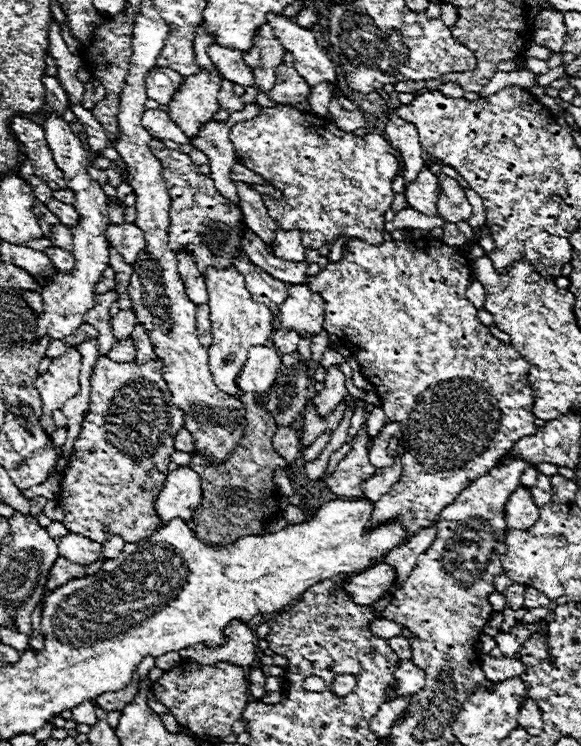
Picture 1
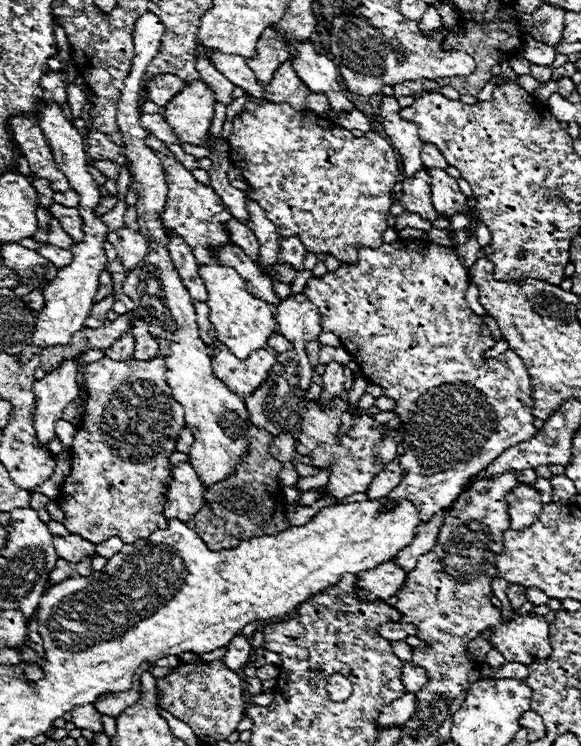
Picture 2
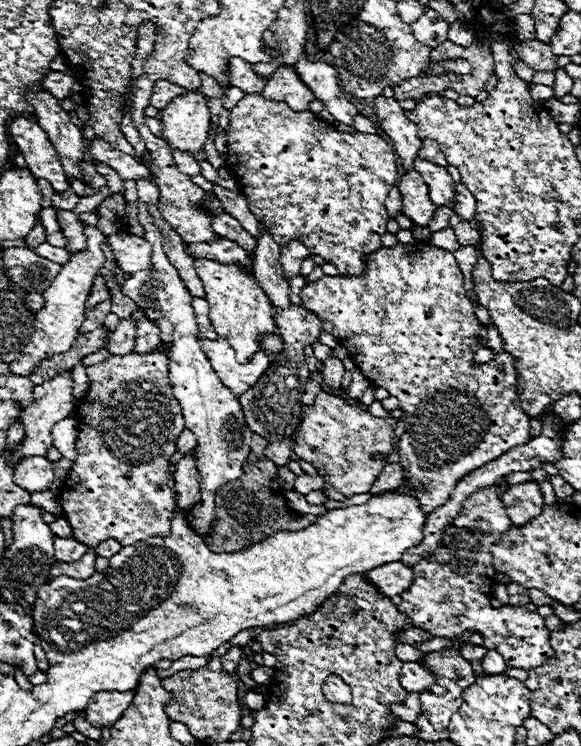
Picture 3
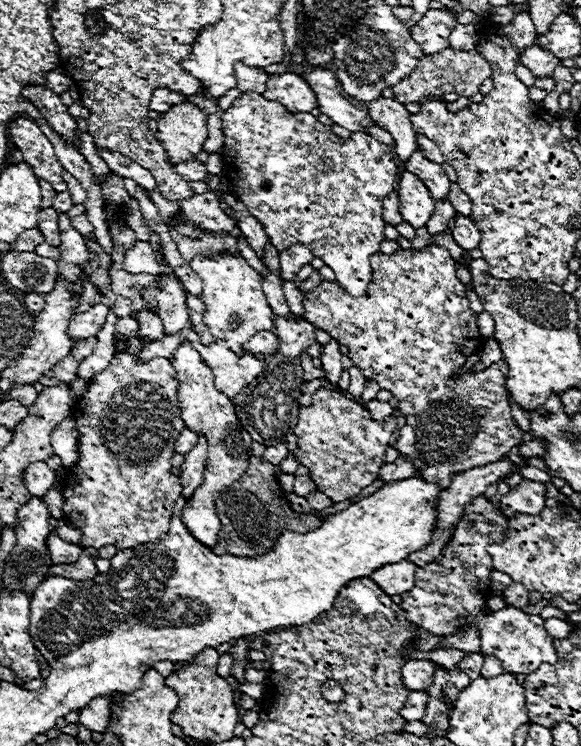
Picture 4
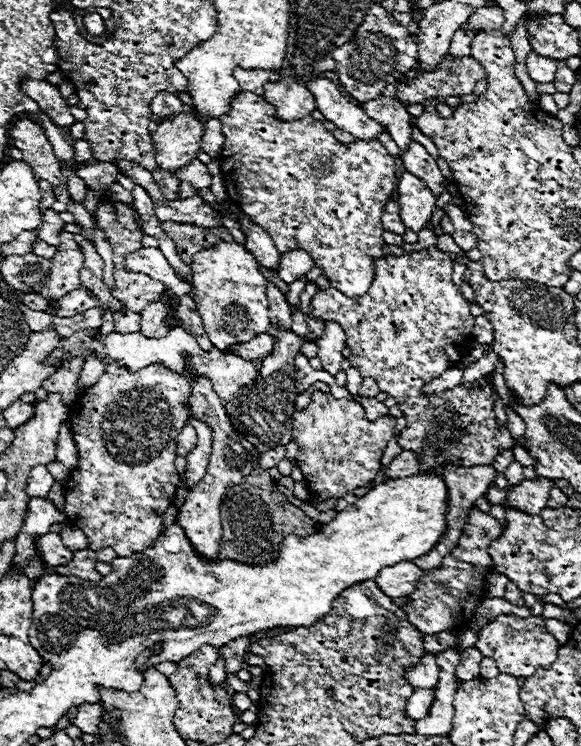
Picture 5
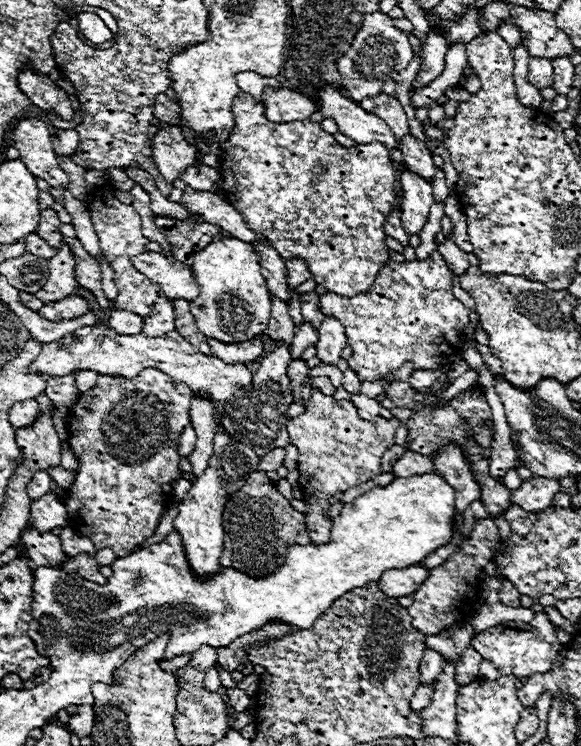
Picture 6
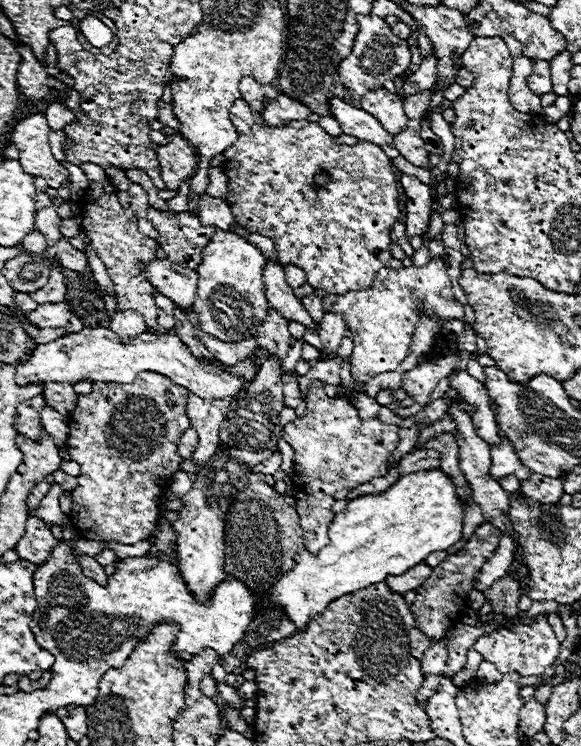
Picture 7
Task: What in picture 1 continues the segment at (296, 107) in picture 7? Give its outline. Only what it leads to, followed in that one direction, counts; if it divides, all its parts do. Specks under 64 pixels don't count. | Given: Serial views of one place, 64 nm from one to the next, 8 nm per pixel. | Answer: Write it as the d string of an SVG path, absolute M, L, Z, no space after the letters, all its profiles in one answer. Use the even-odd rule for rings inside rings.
M286 52L282 64L276 68L276 84L268 92L268 98L278 104L298 104L304 102L310 94L310 86L306 80L294 70L292 54Z

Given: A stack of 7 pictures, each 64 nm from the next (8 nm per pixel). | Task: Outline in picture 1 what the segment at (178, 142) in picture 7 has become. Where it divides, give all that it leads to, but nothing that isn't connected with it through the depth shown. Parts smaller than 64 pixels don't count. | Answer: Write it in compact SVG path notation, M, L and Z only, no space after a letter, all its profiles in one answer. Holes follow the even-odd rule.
M198 72L182 80L178 92L168 104L168 116L172 116L176 126L188 138L198 136L202 126L218 112L218 90L220 78L216 74Z

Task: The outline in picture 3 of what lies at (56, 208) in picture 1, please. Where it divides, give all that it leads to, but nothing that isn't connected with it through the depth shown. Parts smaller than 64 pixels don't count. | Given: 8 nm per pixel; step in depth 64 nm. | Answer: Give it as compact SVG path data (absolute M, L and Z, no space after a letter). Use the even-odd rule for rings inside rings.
M56 210L58 212L58 224L64 232L64 238L66 238L66 250L68 254L76 254L76 252L82 252L86 248L86 236L84 236L84 230L82 230L82 224L78 220L78 216L70 210Z

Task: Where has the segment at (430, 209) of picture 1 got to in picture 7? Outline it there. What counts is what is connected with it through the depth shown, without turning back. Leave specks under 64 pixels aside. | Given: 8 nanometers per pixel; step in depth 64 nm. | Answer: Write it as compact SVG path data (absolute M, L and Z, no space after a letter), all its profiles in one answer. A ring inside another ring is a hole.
M402 174L400 184L406 192L406 234L408 238L412 236L422 236L428 228L430 222L430 186L422 184L414 176Z

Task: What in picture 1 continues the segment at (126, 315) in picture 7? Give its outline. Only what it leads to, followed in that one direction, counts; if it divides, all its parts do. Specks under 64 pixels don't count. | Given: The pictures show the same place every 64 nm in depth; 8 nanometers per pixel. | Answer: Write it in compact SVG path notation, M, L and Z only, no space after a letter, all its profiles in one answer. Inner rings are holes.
M128 338L128 340L114 342L112 348L110 348L110 352L106 356L112 358L112 360L116 360L116 362L128 362L128 360L134 360L134 352L136 352L134 342L132 342L132 338Z

